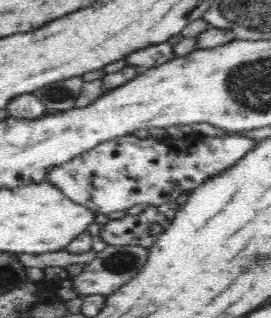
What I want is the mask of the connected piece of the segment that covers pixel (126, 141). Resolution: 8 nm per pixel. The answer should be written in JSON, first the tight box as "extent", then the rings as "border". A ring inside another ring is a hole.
{"extent":[45,131,255,215],"border":[[[192,131],[183,138],[167,135],[161,140],[127,135],[95,145],[80,157],[52,169],[45,179],[74,203],[108,215],[140,203],[149,206],[170,203],[180,195],[190,194],[211,177],[236,165],[255,144],[254,139],[239,134],[211,137]]]}

